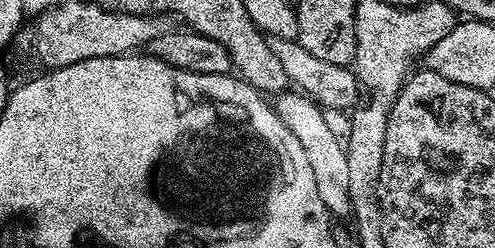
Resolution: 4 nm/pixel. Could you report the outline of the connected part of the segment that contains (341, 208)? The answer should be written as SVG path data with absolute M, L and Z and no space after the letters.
M288 90L275 97L275 112L281 122L300 141L301 150L307 155L308 164L311 165L312 176L315 177L316 192L320 200L324 201L326 210L333 217L349 217L352 212L351 197L349 193L349 169L345 147L329 131L325 111L305 94Z

